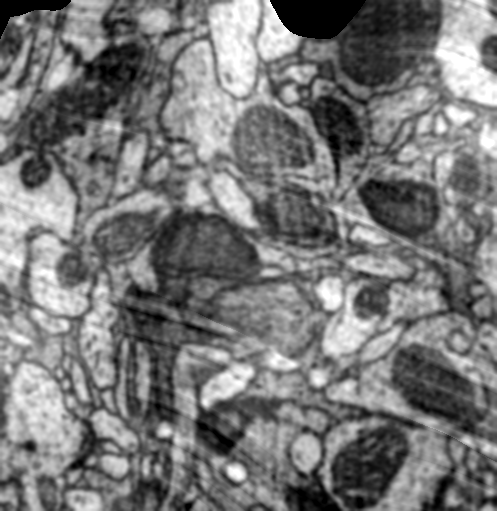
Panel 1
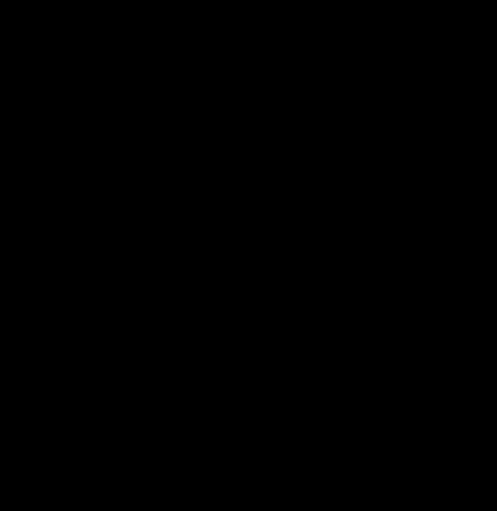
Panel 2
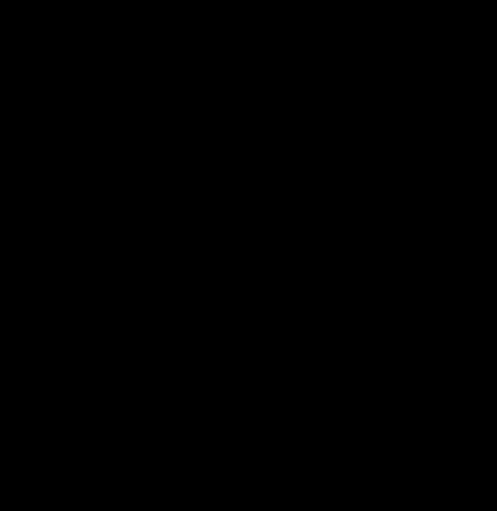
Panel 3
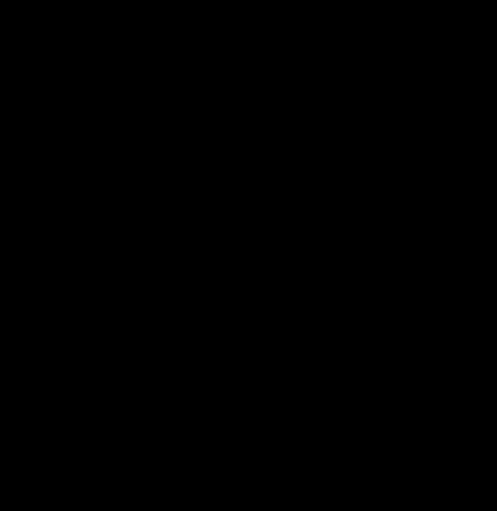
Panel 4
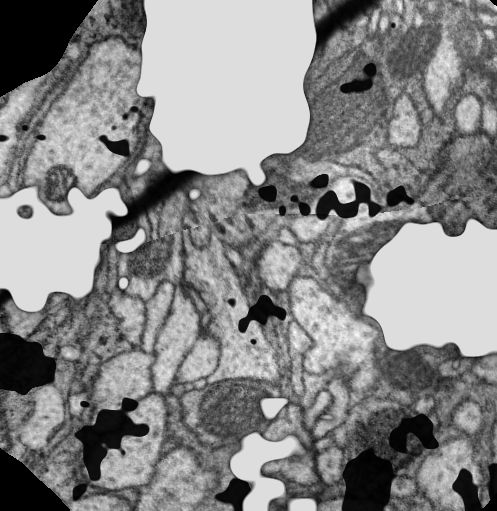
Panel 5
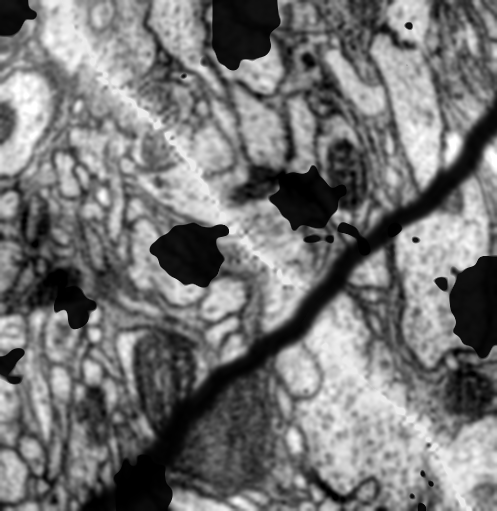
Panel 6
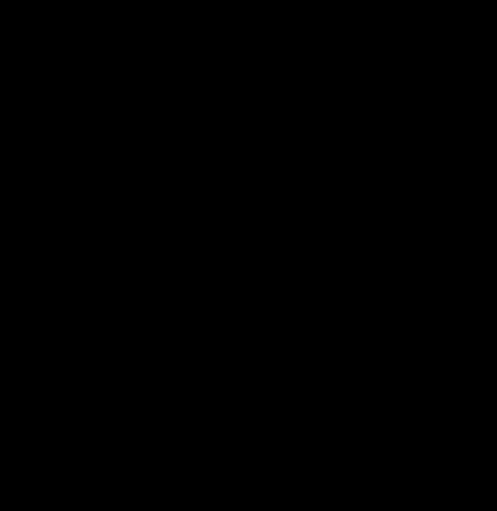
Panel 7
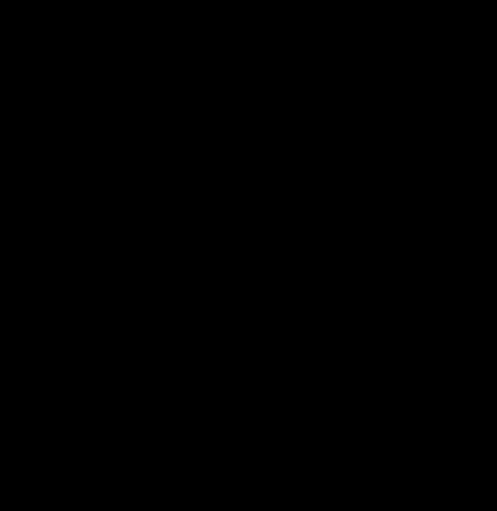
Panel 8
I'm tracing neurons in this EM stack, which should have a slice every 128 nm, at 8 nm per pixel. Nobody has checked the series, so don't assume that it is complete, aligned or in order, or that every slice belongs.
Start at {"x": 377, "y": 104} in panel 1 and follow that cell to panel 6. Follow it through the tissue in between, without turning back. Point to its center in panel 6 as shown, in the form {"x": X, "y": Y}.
{"x": 101, "y": 149}

